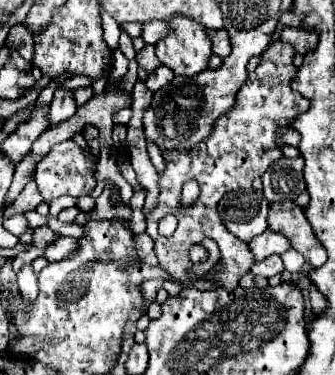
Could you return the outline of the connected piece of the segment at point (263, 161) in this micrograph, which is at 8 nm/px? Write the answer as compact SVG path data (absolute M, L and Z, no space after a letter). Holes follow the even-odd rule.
M281 39L273 41L267 51L263 53L259 65L255 71L249 73L247 81L235 95L233 109L215 123L211 137L203 139L195 151L187 153L173 153L173 151L161 151L165 159L165 171L159 175L159 197L155 201L153 211L145 217L147 229L145 233L155 243L155 253L159 257L159 265L167 269L177 279L187 279L187 269L191 267L189 261L189 249L203 241L205 237L213 237L221 249L221 261L217 277L221 279L223 287L237 287L239 279L251 269L253 255L241 239L237 239L233 233L227 231L223 225L217 205L219 199L223 199L225 193L237 191L237 189L249 189L251 183L261 177L275 159L281 157L281 149L275 141L277 127L289 127L291 119L305 113L309 109L309 103L305 97L301 97L297 91L291 89L291 81L297 75L297 67L293 65L295 49L289 43L283 43ZM195 179L199 183L199 197L191 205L181 203L181 187L185 181ZM165 215L177 217L177 229L171 237L163 237L157 231L159 221Z

